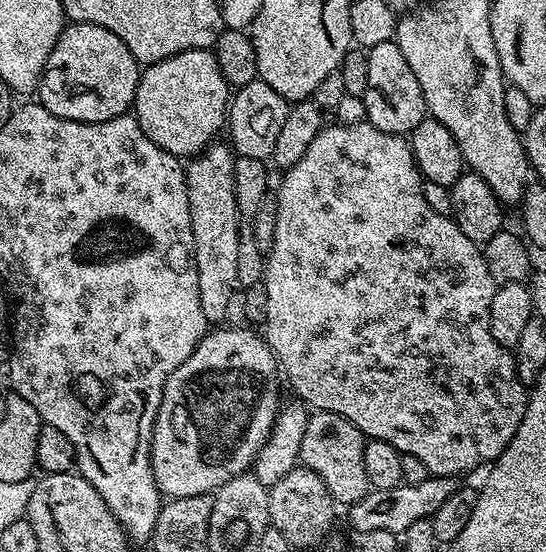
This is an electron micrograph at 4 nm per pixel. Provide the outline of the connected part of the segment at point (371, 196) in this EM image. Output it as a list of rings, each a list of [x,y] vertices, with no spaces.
[[[359,119],[355,125],[330,125],[327,124],[316,135],[316,139],[312,139],[308,151],[304,151],[304,159],[300,159],[300,163],[296,163],[290,169],[285,170],[281,174],[282,186],[276,190],[278,198],[278,206],[276,207],[276,235],[272,239],[272,247],[270,252],[265,254],[266,271],[264,274],[264,284],[266,286],[266,295],[268,297],[268,311],[264,322],[264,336],[266,344],[274,353],[274,357],[278,361],[278,367],[283,378],[290,380],[290,385],[294,388],[294,393],[299,402],[305,403],[311,410],[321,411],[323,413],[335,413],[344,419],[348,419],[348,423],[352,423],[359,429],[363,437],[384,443],[392,443],[392,447],[396,447],[401,453],[408,455],[416,455],[420,459],[420,463],[424,463],[424,467],[428,467],[431,475],[436,477],[456,477],[461,478],[462,473],[470,473],[477,465],[483,467],[489,466],[504,451],[504,447],[508,447],[508,443],[512,439],[512,435],[516,435],[516,427],[520,427],[520,419],[524,419],[524,411],[528,400],[527,386],[522,384],[522,380],[518,378],[518,372],[514,366],[514,355],[511,350],[506,349],[500,343],[496,343],[496,339],[492,339],[492,331],[490,330],[490,308],[492,307],[492,295],[496,288],[496,283],[492,279],[492,275],[488,271],[488,263],[486,262],[486,254],[476,243],[472,243],[472,239],[468,239],[468,235],[464,235],[464,231],[460,231],[460,227],[454,222],[453,217],[445,217],[444,215],[436,215],[436,211],[432,211],[432,207],[428,207],[428,199],[424,199],[424,191],[422,190],[424,178],[418,172],[418,164],[414,161],[414,153],[410,150],[409,140],[405,136],[397,133],[385,133],[370,124],[365,119]]]

